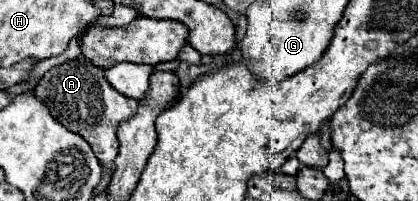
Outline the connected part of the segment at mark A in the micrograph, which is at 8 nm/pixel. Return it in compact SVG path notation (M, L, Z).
M74 58L48 70L34 88L34 94L52 108L52 114L68 130L74 130L92 146L102 166L114 170L114 158L118 154L118 138L116 138L118 124L130 120L136 114L138 100L124 98L120 92L116 92L106 82L104 70L84 58Z

